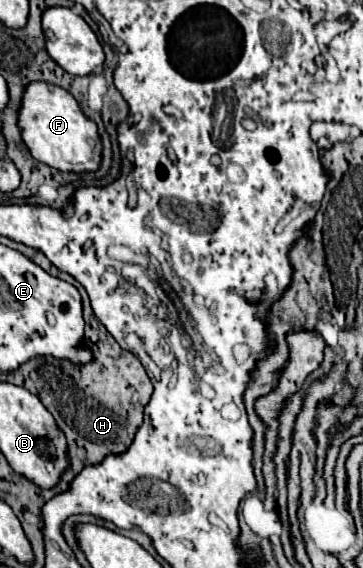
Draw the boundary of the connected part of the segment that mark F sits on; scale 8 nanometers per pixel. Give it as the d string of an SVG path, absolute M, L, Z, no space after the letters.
M37 82L29 84L23 96L23 106L19 112L19 126L23 132L23 142L35 160L57 168L61 172L97 172L101 166L103 144L97 132L97 124L83 114L77 100L63 88Z

